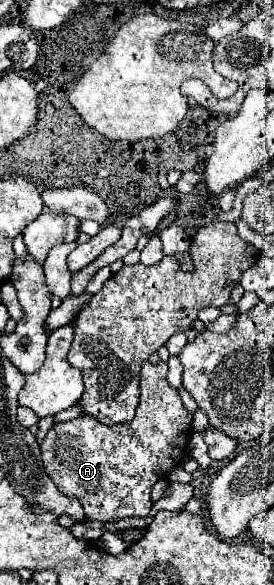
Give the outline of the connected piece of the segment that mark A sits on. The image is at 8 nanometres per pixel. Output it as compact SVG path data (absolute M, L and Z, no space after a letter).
M150 361L142 363L140 403L130 423L102 425L100 421L96 421L96 417L84 415L84 417L66 421L66 423L56 423L44 437L40 451L42 451L42 463L46 469L46 475L54 481L60 493L68 497L76 497L82 503L86 519L112 523L112 521L126 519L126 517L146 517L152 509L152 501L150 501L152 485L158 479L164 479L188 455L186 447L188 447L188 439L192 433L194 415L186 411L186 407L180 401L178 391L168 383L166 373L168 373L168 365L164 361L156 365Z

